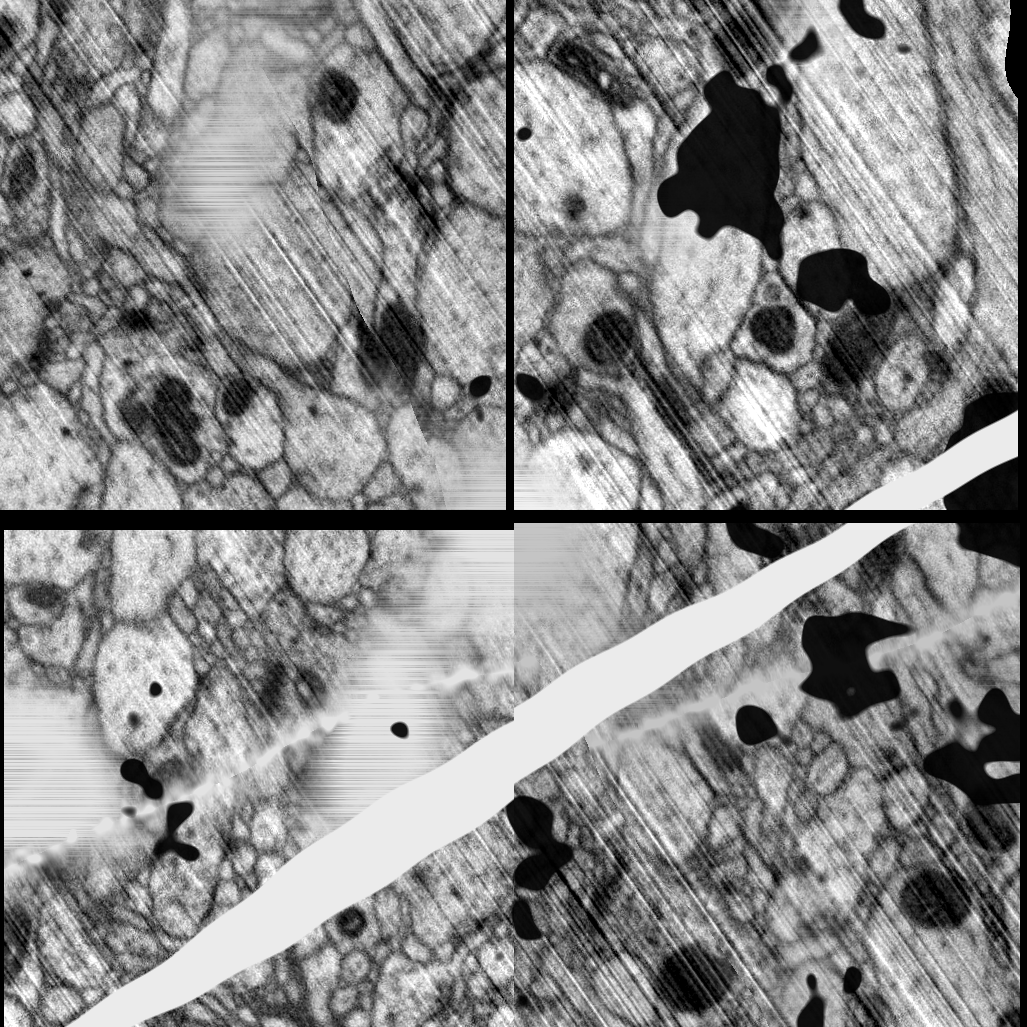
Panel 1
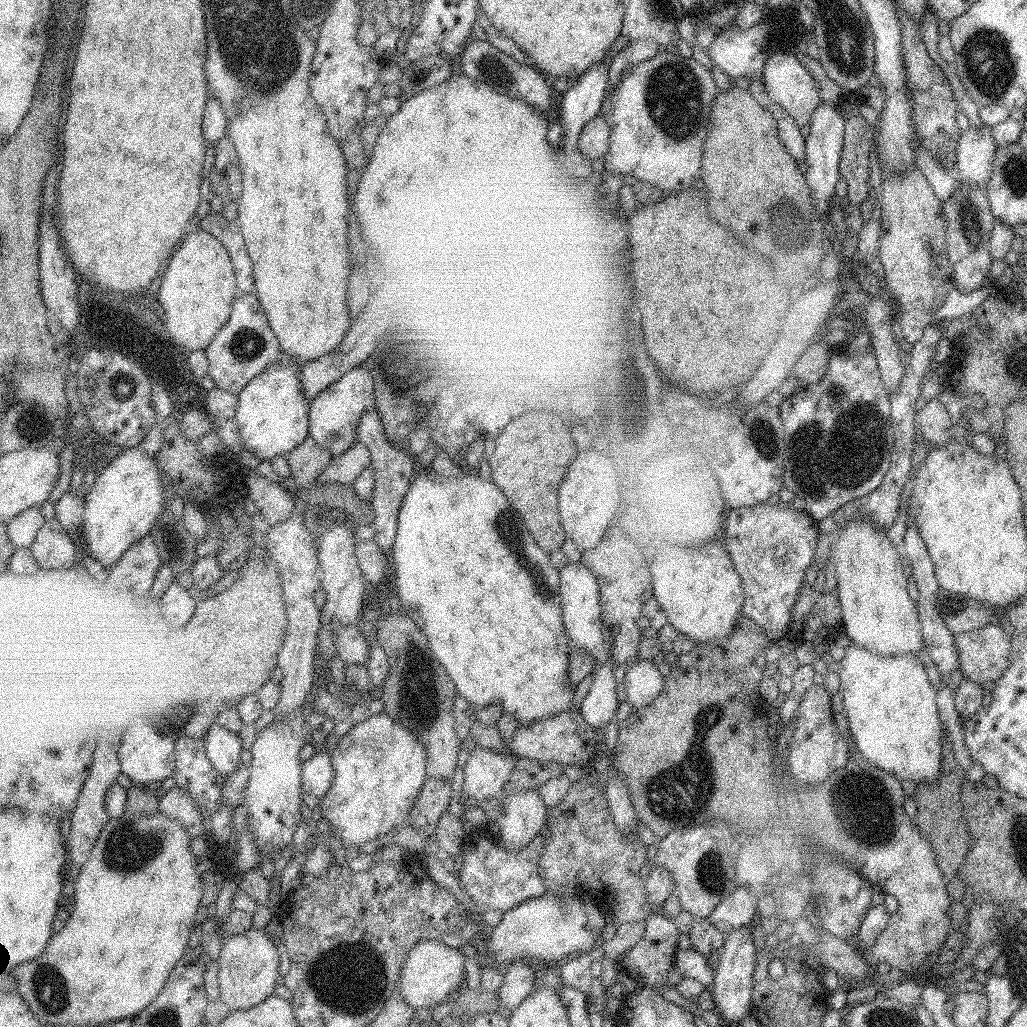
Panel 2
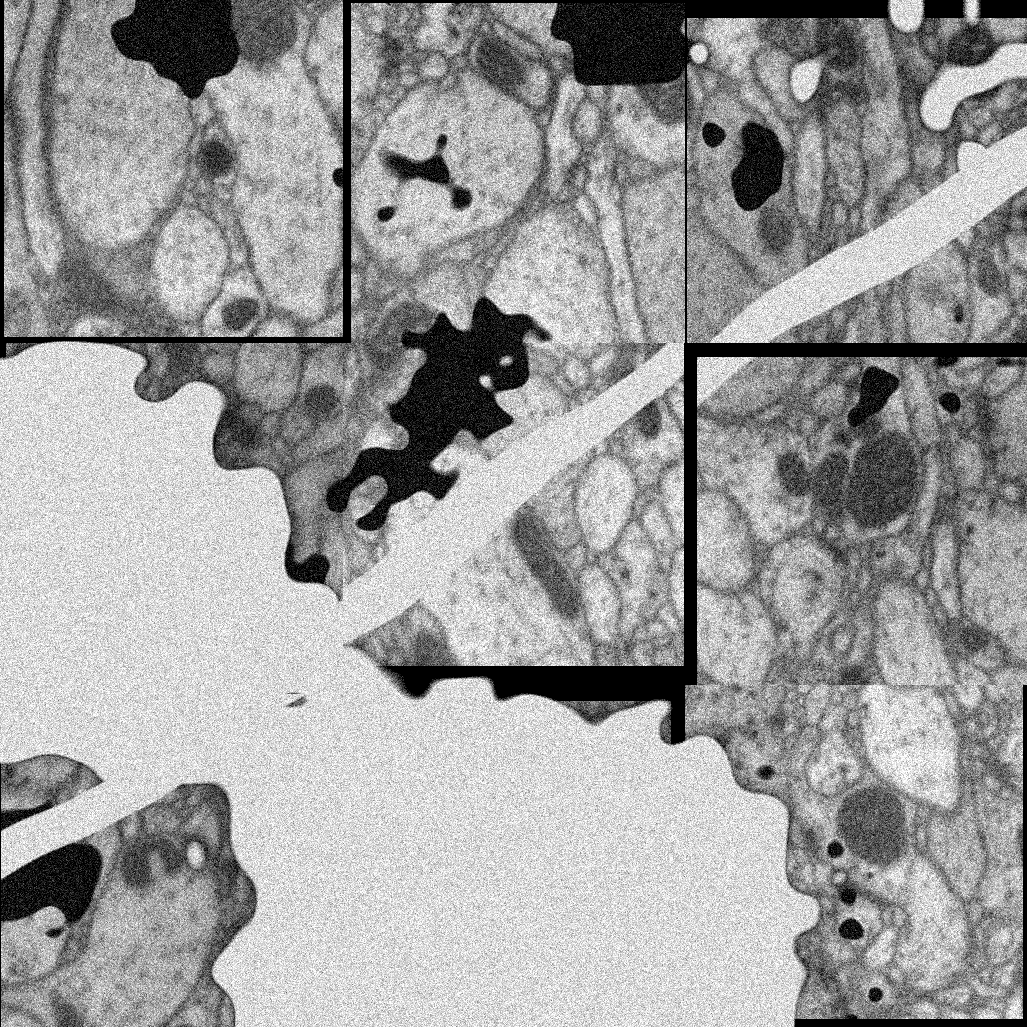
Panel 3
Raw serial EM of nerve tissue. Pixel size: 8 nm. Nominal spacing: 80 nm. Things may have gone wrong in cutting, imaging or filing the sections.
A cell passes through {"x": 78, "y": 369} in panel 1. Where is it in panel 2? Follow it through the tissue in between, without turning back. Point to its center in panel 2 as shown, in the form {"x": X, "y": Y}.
{"x": 933, "y": 420}

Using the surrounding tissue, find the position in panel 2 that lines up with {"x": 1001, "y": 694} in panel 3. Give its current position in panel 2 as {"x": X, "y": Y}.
{"x": 990, "y": 680}

